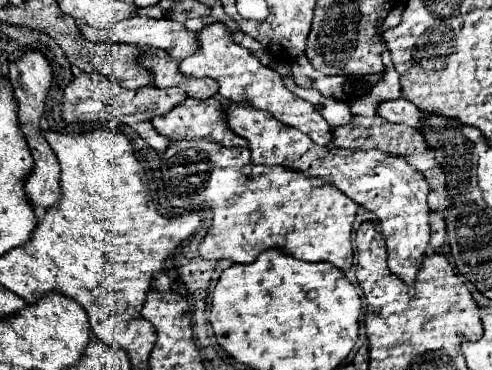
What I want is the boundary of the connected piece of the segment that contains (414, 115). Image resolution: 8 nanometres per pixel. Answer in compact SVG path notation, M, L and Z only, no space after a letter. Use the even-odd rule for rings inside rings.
M402 97L380 101L376 105L376 113L388 119L390 123L404 123L414 129L422 127L422 117L424 117L424 113L416 105L412 105L408 99L402 99Z

